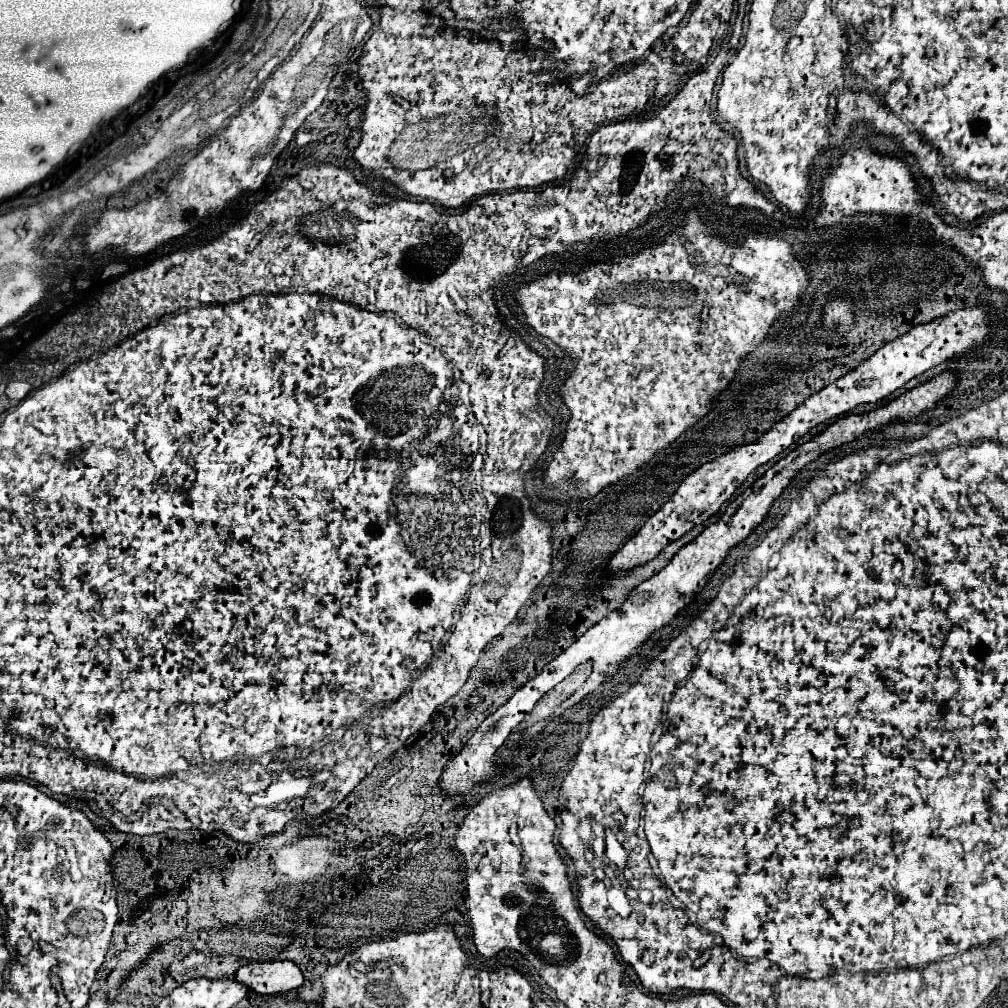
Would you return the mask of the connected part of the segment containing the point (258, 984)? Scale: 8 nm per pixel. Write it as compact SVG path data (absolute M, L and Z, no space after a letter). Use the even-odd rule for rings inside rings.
M284 960L284 962L250 962L236 972L234 980L258 994L280 994L300 988L304 978L294 962Z

